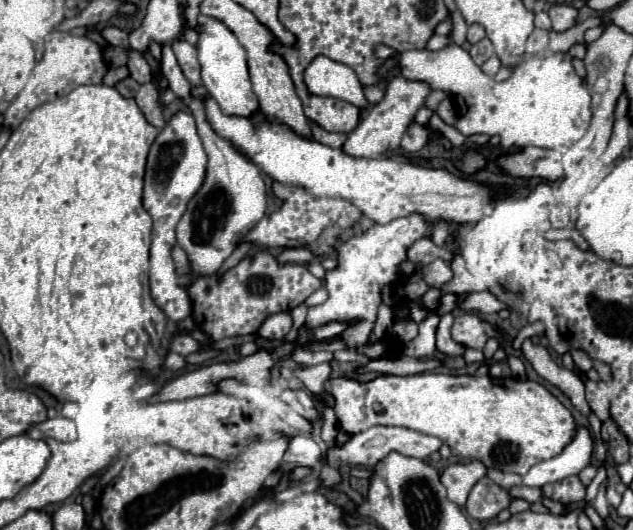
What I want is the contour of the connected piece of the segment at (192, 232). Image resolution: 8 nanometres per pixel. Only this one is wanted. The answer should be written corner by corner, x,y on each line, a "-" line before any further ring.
163,43
161,49
163,49
161,67
169,81
169,89
185,103
185,107
195,117
197,133
209,157
205,181
201,189
195,193
195,197
189,201
187,211
177,225
177,243
189,255
195,275
211,275
219,271
219,267
233,253
239,241
263,219
267,209
265,181
261,177
261,169
247,155
239,153
239,149
235,149
231,141
219,137
211,129
211,123
207,121
207,113
205,113
205,101
203,97
191,93
191,83
183,77
183,71
171,49
171,43

